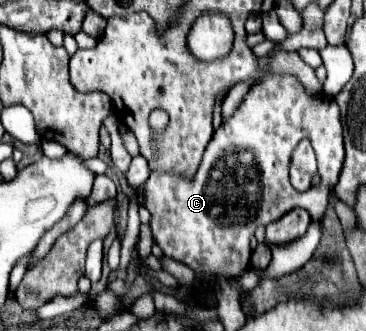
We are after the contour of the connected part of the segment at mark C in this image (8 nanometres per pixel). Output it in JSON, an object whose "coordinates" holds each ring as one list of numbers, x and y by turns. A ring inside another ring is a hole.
{"coordinates":[[268,76,268,80,250,88,244,96,240,108,232,118,214,132,202,162,196,174,188,180,184,176,172,176,172,172,152,172,146,180,146,208,152,214,152,238,164,254,172,260,178,260,192,270,210,272,216,276,232,278,248,268,250,258,250,240,258,226,266,226,292,208,304,208,310,212,314,222,320,222,328,204,328,188,338,182,338,174,344,162,344,144,342,144,342,124,340,110,332,96,320,94,316,98,308,96,300,82,294,76],[302,138,310,138,320,172,320,186,312,186,308,192,298,192,290,184,290,160,296,144]]}

